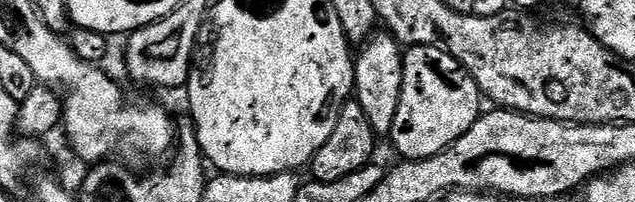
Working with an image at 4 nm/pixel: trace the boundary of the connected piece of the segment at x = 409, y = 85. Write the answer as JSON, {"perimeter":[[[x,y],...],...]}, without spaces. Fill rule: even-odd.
{"perimeter":[[[442,46],[407,47],[403,57],[401,105],[389,142],[400,151],[404,160],[432,159],[453,145],[475,124],[481,114],[481,92],[467,70]]]}

